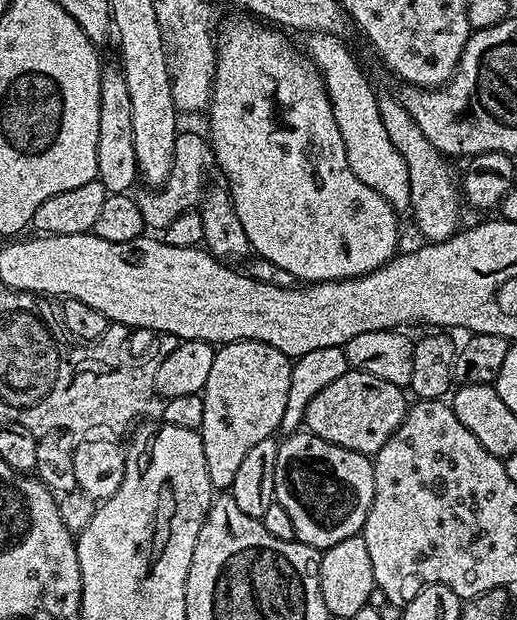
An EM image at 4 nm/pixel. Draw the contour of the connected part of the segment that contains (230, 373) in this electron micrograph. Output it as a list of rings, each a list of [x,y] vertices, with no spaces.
[[[237,340],[215,351],[212,371],[200,393],[203,402],[200,435],[211,489],[229,490],[248,450],[271,439],[274,431],[281,429],[284,406],[288,406],[291,363],[291,357],[276,350],[276,346],[255,340]]]

